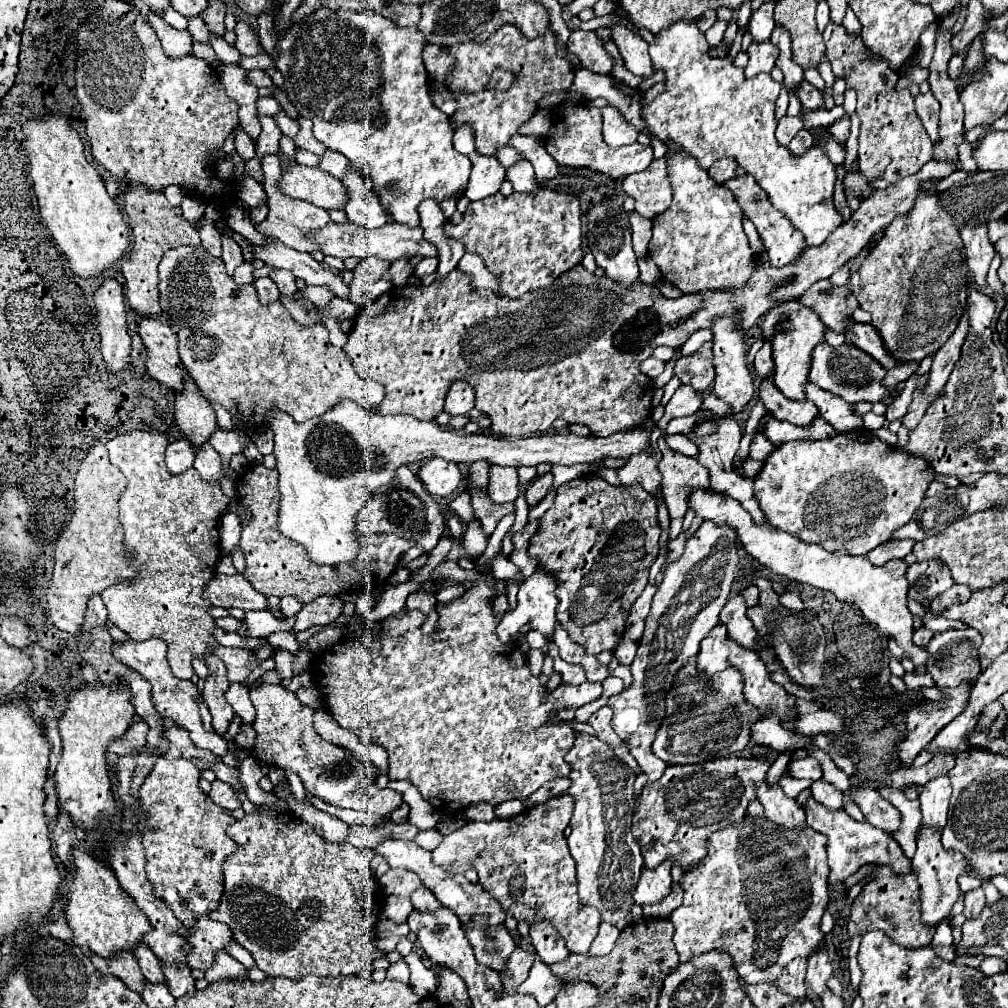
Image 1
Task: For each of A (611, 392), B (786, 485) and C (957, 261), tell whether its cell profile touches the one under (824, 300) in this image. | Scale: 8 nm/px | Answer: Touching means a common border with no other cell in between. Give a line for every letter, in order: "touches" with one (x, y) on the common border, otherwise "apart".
A: touches (811, 286)
B: apart
C: touches (853, 294)

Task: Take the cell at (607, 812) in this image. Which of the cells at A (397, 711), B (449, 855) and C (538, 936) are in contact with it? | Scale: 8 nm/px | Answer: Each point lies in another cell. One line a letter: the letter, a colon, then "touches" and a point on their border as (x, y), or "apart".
A: touches (568, 752)
B: touches (577, 882)
C: apart

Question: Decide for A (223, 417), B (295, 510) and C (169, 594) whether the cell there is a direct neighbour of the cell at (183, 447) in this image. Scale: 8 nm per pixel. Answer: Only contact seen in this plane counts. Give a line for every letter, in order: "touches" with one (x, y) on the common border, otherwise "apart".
A: apart
B: apart
C: touches (167, 467)

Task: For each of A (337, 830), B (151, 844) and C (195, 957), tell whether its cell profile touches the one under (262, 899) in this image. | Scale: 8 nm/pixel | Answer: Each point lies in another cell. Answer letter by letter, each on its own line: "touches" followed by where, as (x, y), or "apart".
A: touches (314, 830)
B: touches (222, 864)
C: touches (224, 923)

